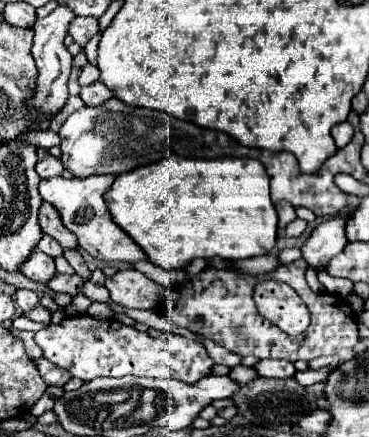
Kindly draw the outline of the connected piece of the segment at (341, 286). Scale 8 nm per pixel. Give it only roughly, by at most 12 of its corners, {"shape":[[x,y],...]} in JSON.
{"shape":[[325,269],[319,281],[329,293],[347,299],[353,283],[329,277]]}

